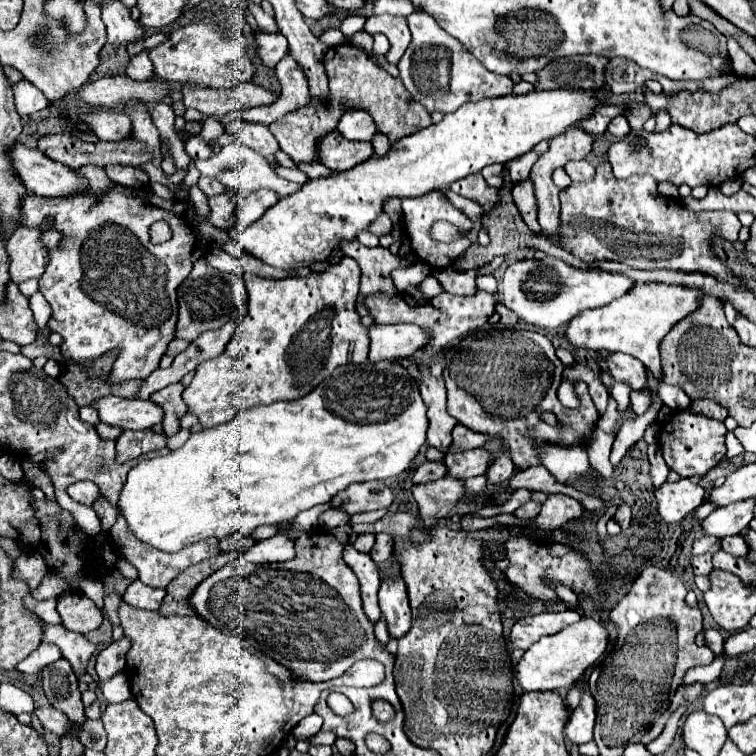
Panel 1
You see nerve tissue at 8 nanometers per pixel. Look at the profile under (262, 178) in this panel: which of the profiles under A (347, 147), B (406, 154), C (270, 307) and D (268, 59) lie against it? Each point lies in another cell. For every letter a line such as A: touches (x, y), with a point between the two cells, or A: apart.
A: apart
B: touches (291, 193)
C: apart
D: apart

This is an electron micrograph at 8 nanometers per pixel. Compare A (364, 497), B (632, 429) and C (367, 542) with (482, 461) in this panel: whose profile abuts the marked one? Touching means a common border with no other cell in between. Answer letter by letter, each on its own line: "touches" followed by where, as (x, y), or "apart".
A: apart
B: apart
C: apart

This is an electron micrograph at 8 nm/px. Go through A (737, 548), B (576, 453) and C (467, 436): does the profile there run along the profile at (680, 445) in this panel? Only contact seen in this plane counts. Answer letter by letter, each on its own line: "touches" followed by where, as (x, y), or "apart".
A: apart
B: apart
C: apart

